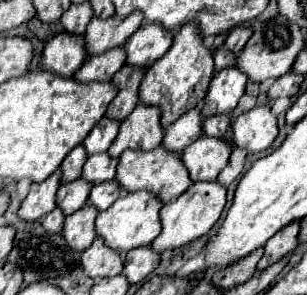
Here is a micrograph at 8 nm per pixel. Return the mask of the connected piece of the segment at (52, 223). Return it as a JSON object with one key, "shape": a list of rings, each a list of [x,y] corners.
{"shape":[[[53,209],[41,223],[43,223],[43,227],[45,227],[45,231],[49,231],[49,233],[61,233],[61,229],[63,229],[63,213],[59,211],[59,209]]]}

